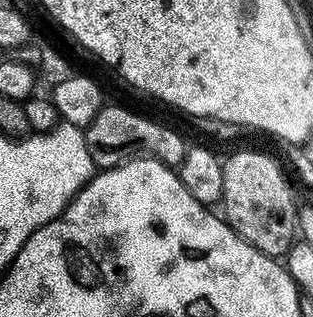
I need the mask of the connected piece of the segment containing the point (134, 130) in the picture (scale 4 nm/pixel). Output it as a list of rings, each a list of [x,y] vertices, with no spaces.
[[[107,103],[92,118],[92,122],[84,129],[86,145],[97,169],[114,168],[117,164],[124,164],[131,158],[149,158],[158,160],[161,164],[177,166],[184,162],[184,154],[188,141],[174,128],[166,124],[157,124],[130,108],[121,108],[118,104]]]

